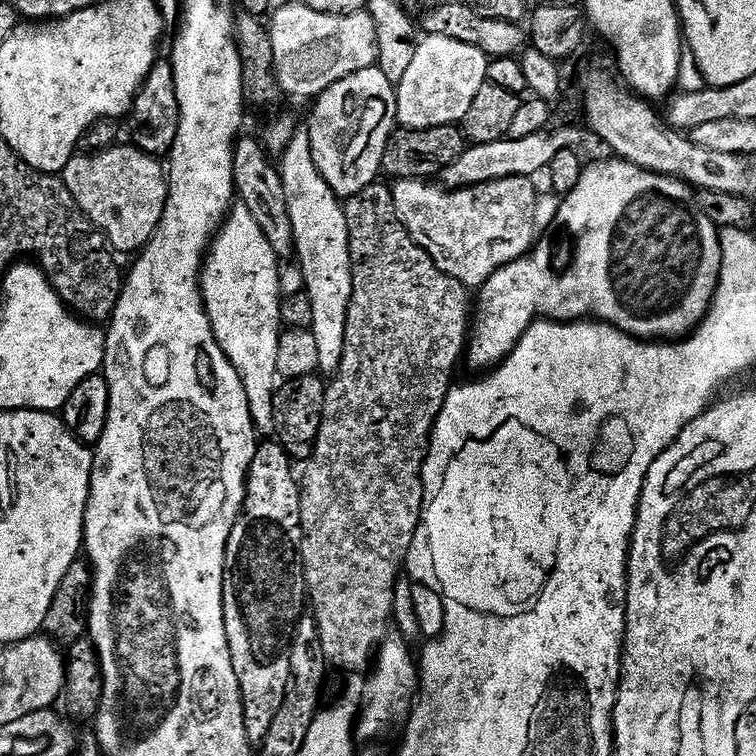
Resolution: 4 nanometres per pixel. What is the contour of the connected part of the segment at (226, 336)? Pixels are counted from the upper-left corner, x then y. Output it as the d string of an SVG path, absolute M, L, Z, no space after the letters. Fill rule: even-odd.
M240 202L216 233L200 274L200 292L212 323L212 333L228 361L236 367L256 418L273 415L274 393L278 387L276 363L282 328L280 265L274 246L270 246L253 212Z

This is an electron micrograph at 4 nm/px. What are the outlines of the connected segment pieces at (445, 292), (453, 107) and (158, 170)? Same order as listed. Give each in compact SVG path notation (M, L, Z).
M377 182L360 191L357 195L345 199L344 213L347 216L348 241L352 255L352 297L346 314L346 342L342 350L342 362L336 368L324 393L324 409L322 422L318 430L318 438L314 446L312 459L307 461L308 468L302 472L300 484L300 518L302 529L300 541L300 558L302 561L302 584L310 601L311 615L316 617L316 629L322 642L322 650L326 654L329 665L333 669L341 668L344 674L364 674L373 667L378 653L385 643L384 635L388 632L388 624L393 623L395 586L402 575L405 560L414 541L415 531L421 524L421 513L424 511L424 500L420 496L419 468L421 457L428 449L432 439L432 427L436 424L438 414L444 409L449 388L453 387L452 375L456 372L456 363L462 360L466 345L470 339L470 313L474 304L468 296L470 289L462 282L450 278L410 238L410 234L398 216L391 187Z
M425 35L417 43L414 62L396 85L396 118L400 128L433 128L459 125L470 110L478 90L488 79L489 57L466 42Z
M127 147L77 154L64 168L62 179L93 229L101 232L117 253L136 254L155 234L162 218L168 197L168 178L165 165L157 157L146 154L138 147Z

